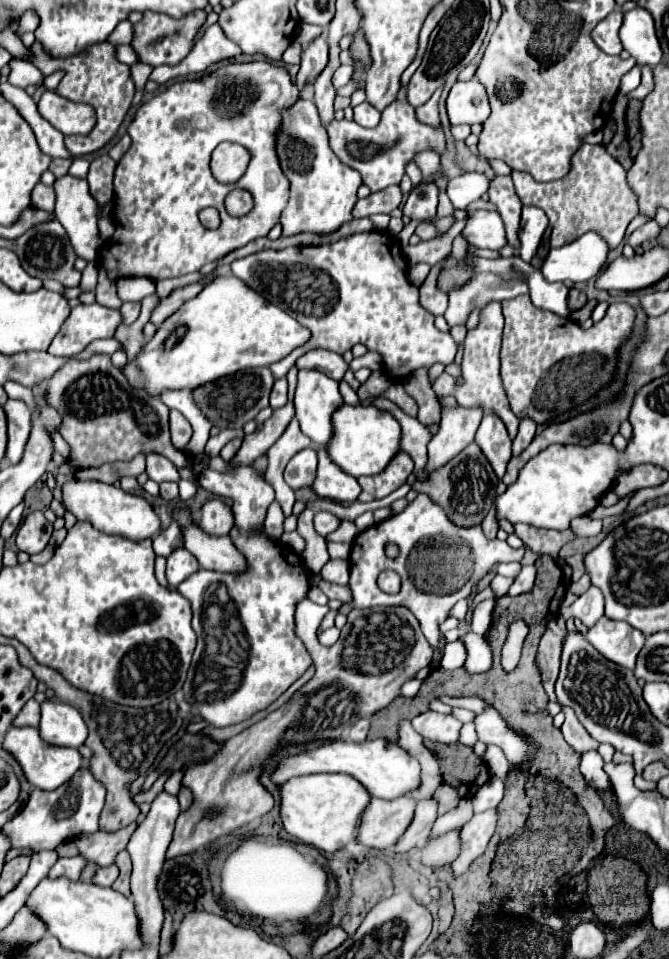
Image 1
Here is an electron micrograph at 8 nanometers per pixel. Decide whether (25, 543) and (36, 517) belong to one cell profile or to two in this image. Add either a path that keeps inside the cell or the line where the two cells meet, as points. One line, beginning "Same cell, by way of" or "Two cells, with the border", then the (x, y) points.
Same cell, by way of (33, 531)

